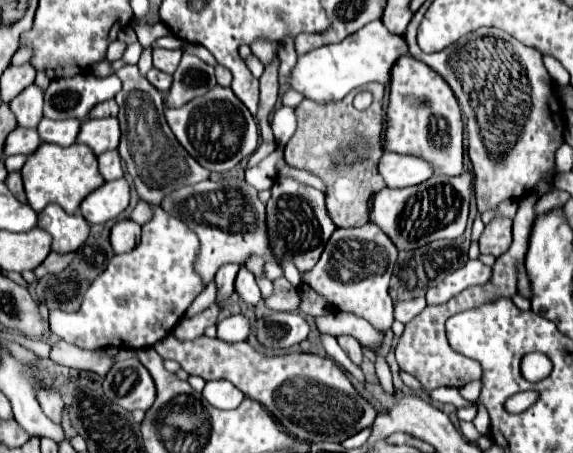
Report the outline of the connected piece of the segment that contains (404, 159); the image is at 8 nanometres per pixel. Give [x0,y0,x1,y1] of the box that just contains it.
[379,153,435,187]

